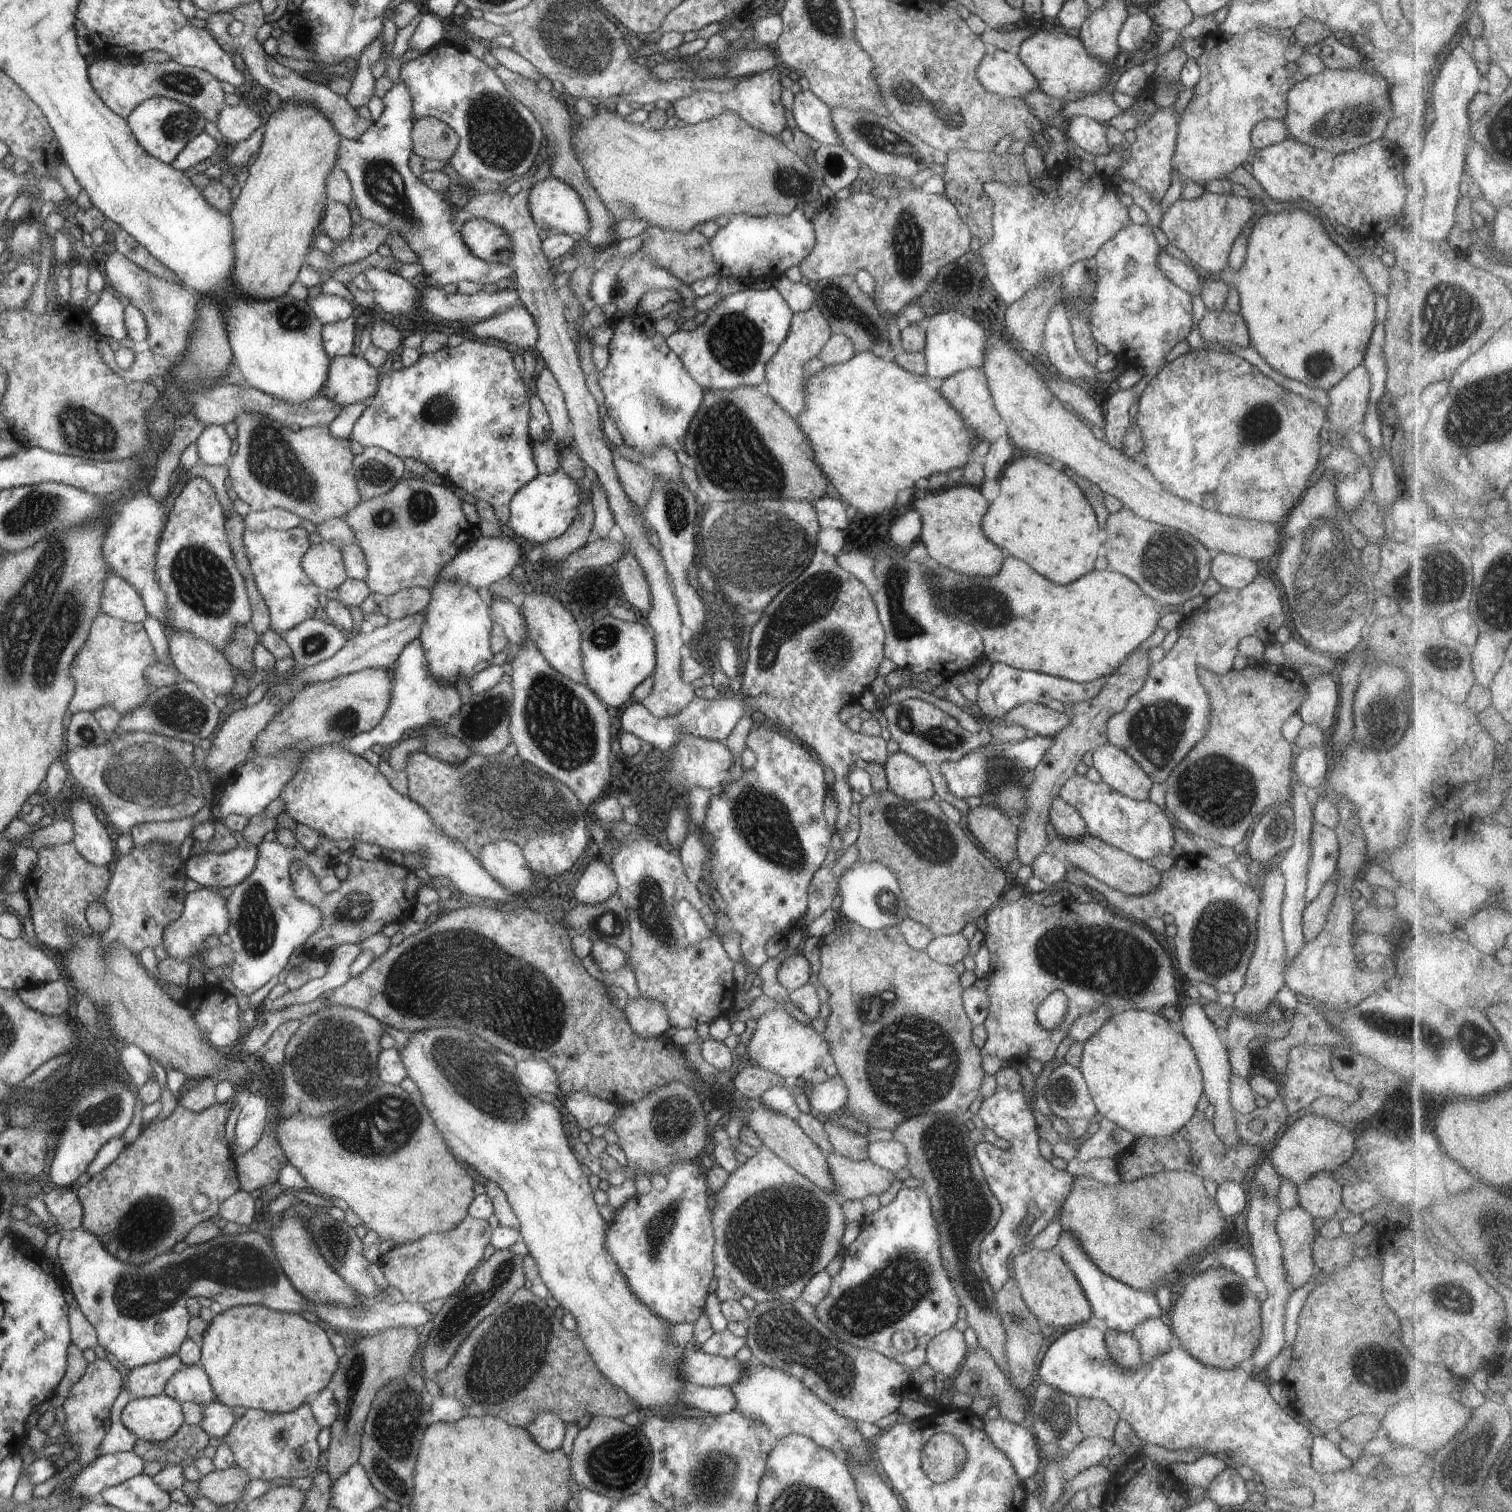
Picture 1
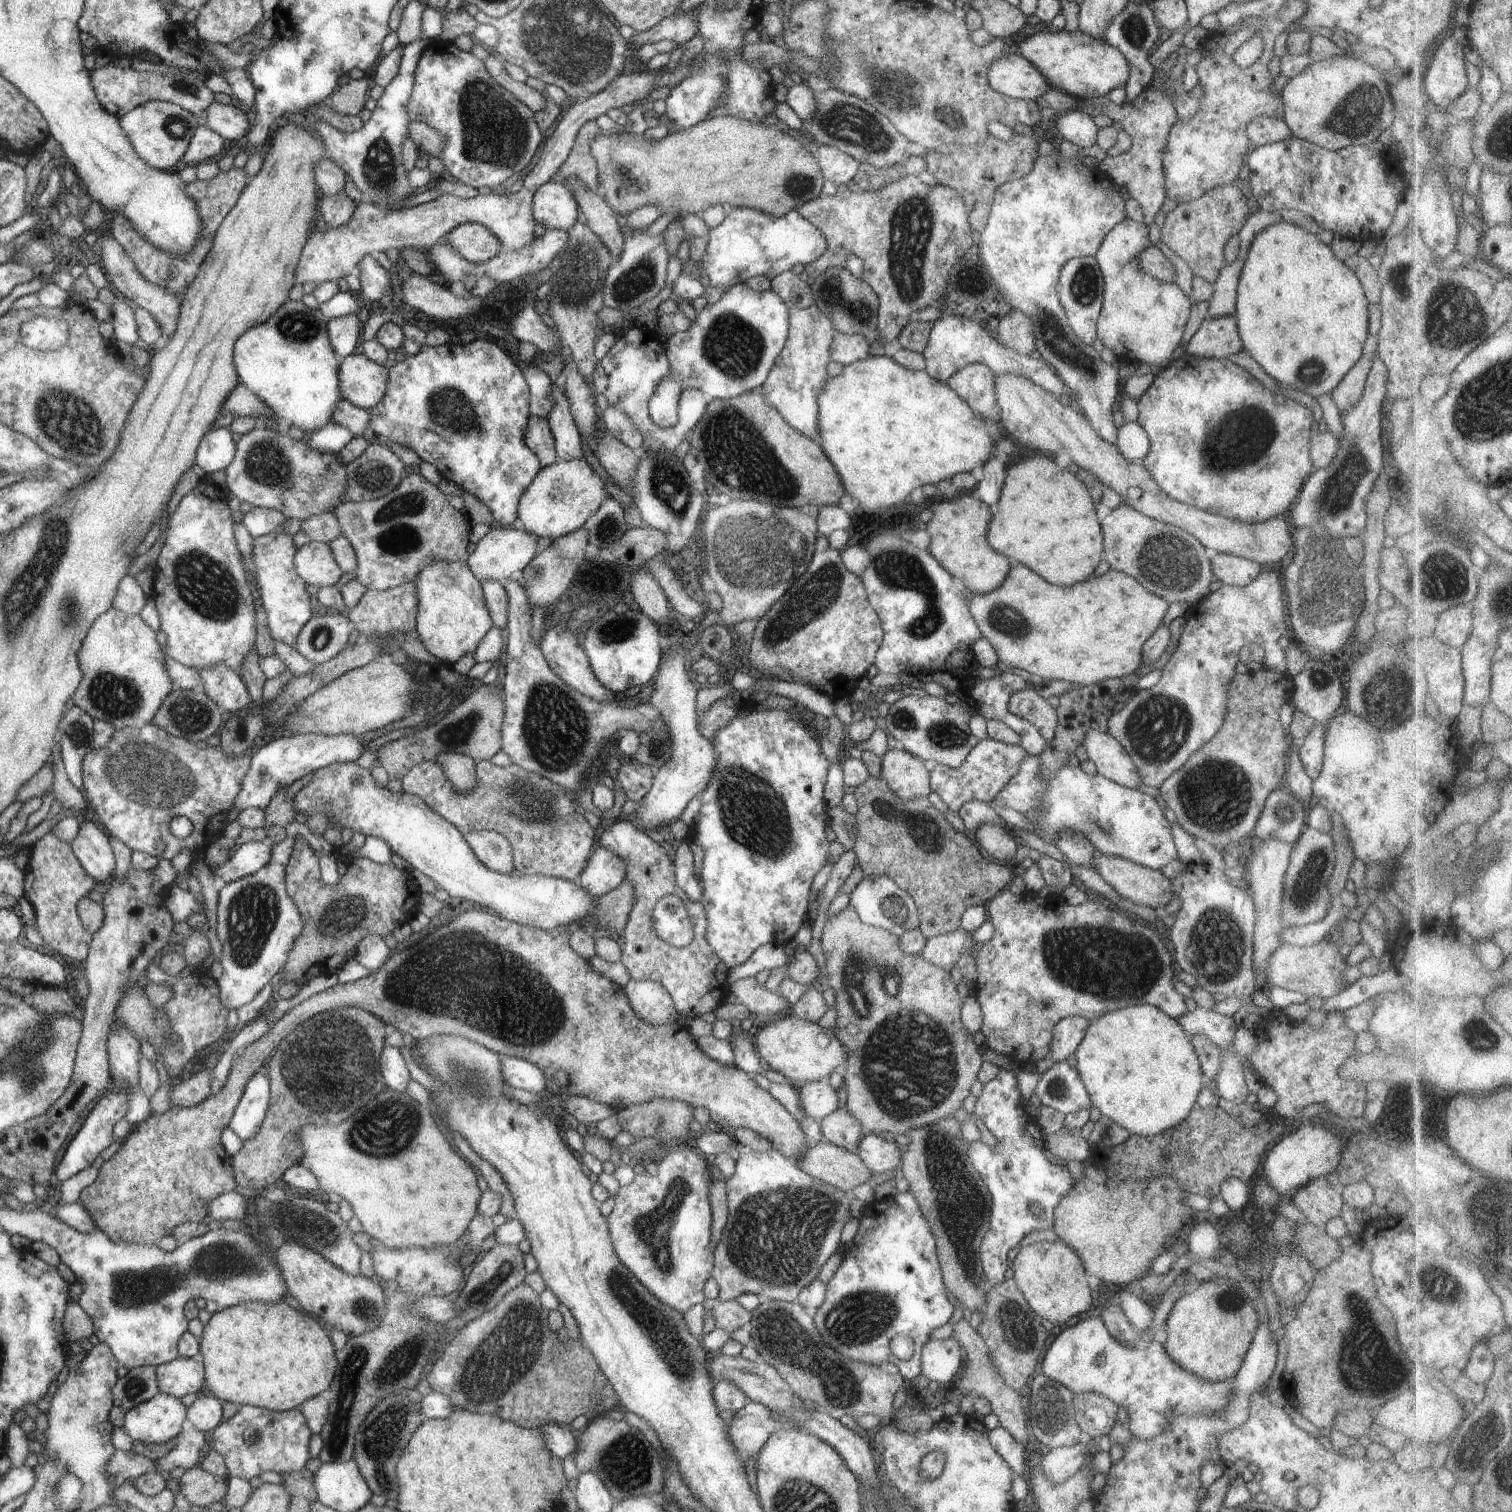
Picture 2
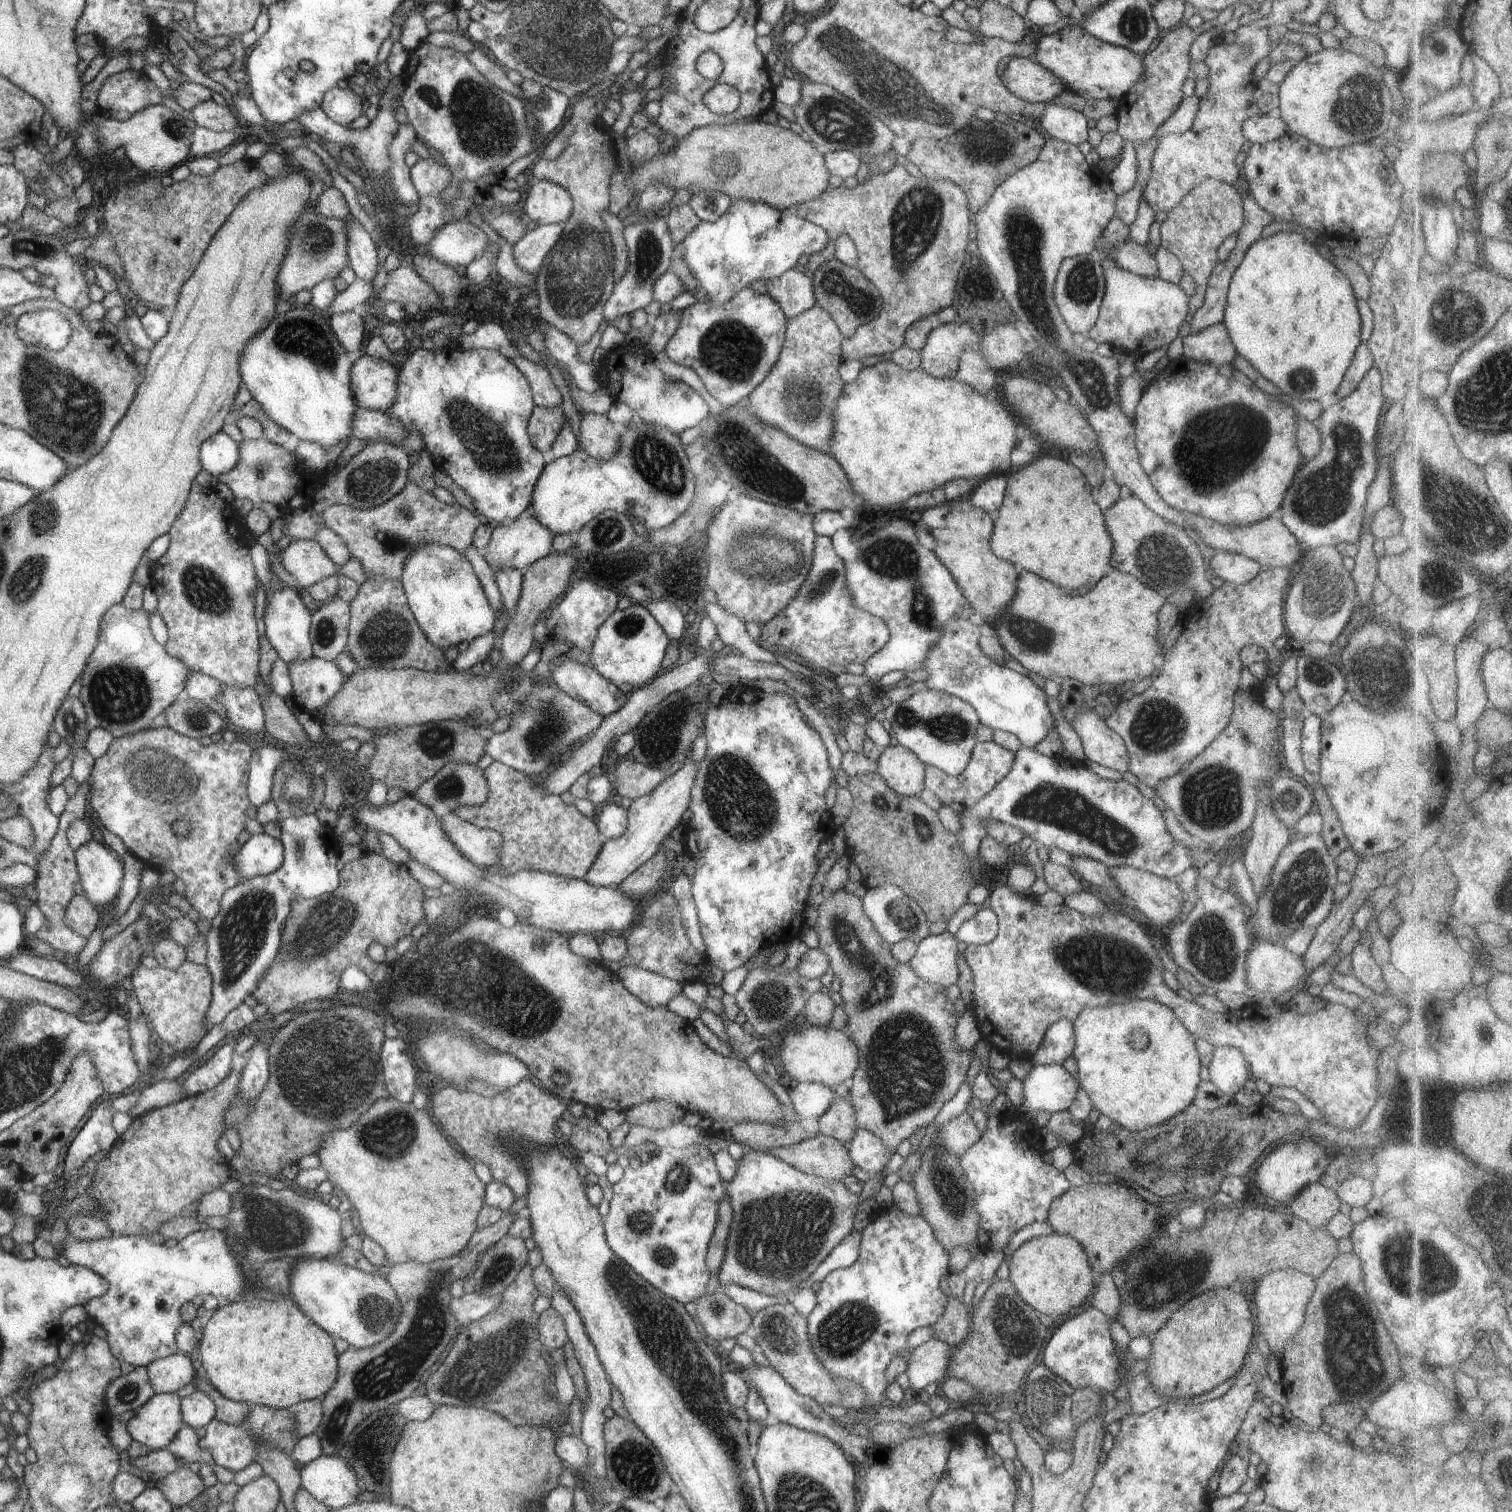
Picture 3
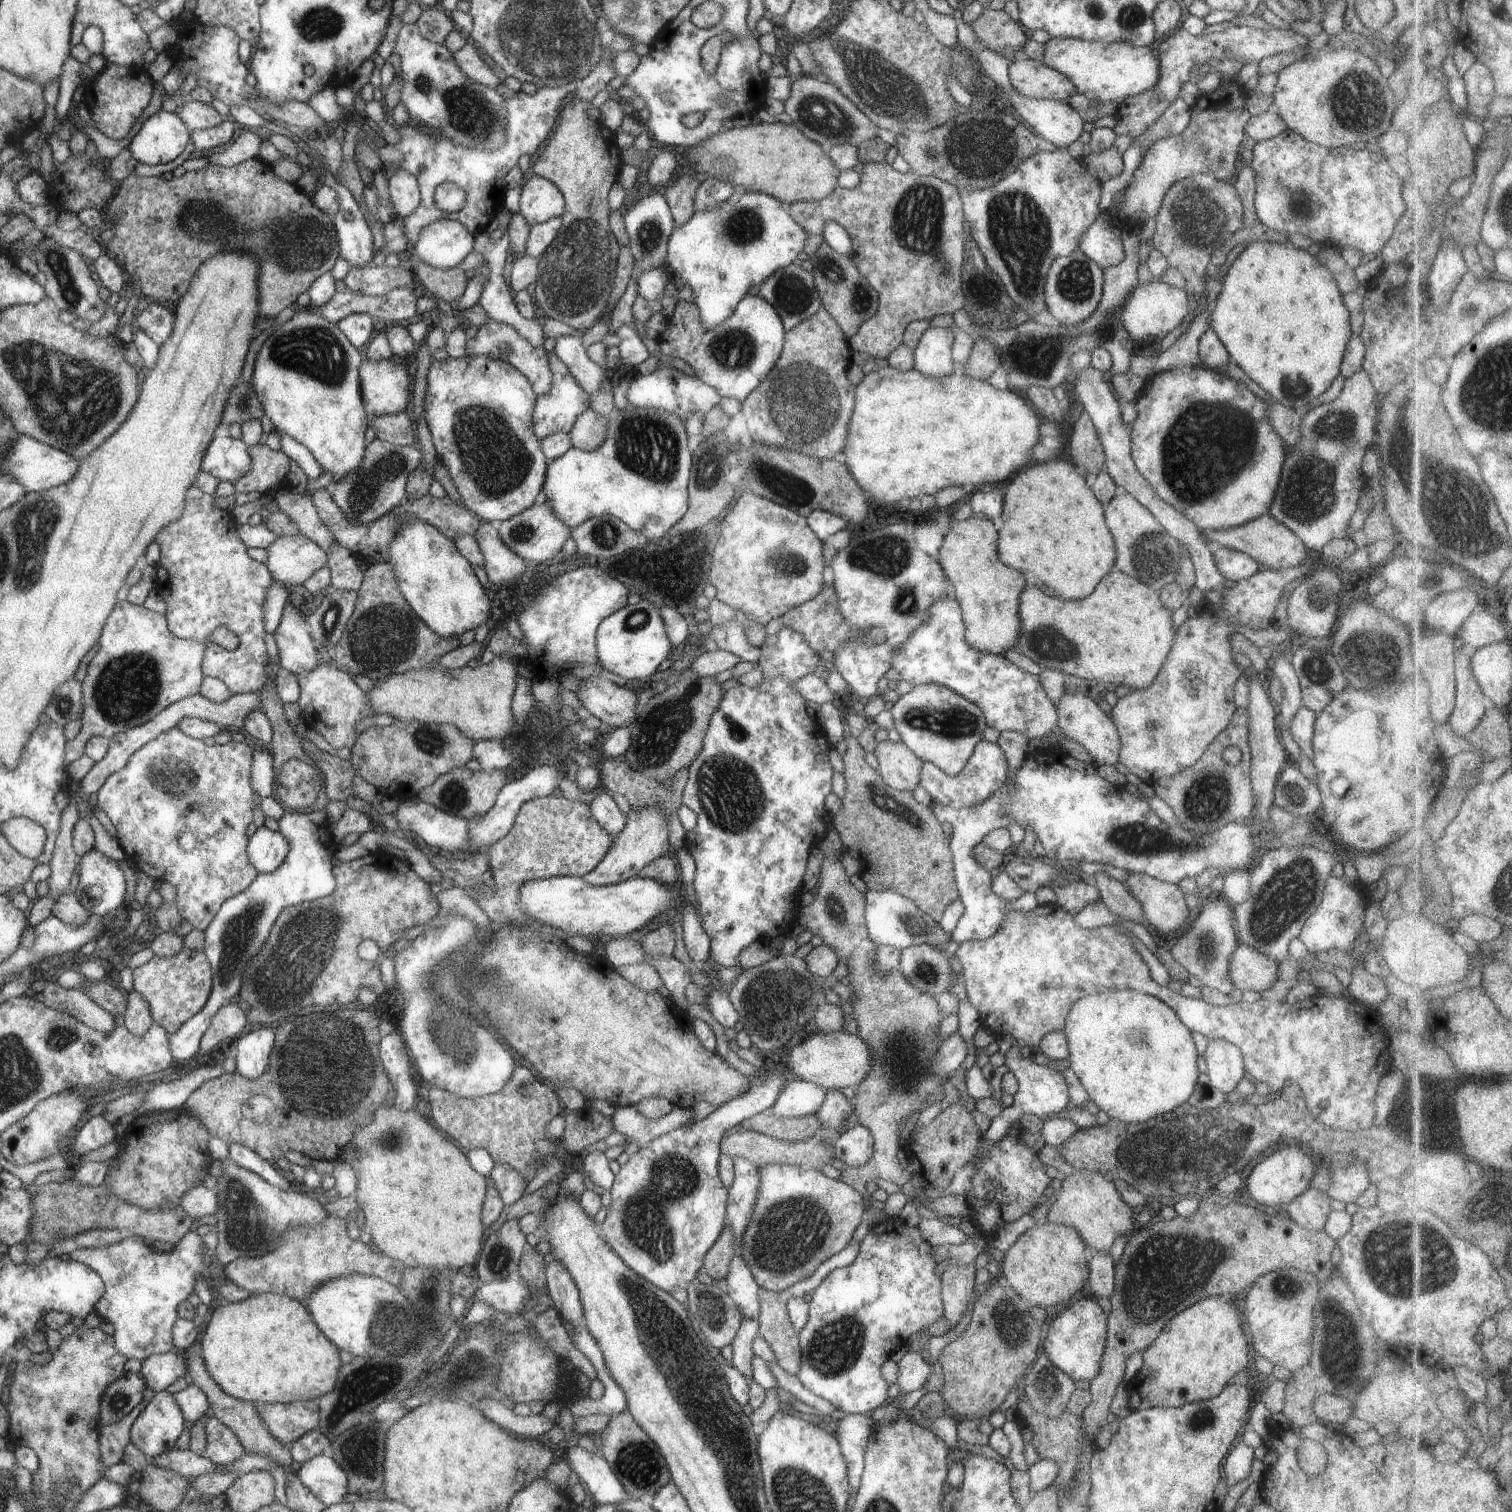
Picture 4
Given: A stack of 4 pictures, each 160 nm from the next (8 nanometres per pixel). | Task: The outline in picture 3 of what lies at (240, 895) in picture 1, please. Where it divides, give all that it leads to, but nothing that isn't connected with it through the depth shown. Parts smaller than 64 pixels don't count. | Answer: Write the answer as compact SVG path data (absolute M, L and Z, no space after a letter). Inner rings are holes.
M315 813L299 817L288 817L279 821L280 840L283 843L283 866L267 875L258 875L240 881L235 887L223 894L219 914L212 919L207 940L207 967L214 978L214 996L207 1012L207 1027L223 1022L226 1015L238 1008L248 996L252 995L265 978L272 963L279 956L283 944L283 932L291 916L291 900L298 897L310 898L331 893L338 888L341 881L340 871L336 867L339 859L339 846L342 844L335 837L329 824L320 822Z

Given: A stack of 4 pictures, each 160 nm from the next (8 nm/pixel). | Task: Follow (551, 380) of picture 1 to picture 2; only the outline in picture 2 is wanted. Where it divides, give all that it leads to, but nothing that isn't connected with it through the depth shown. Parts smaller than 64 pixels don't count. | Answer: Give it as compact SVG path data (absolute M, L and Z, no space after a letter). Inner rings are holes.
M552 386L552 398L554 398L554 408L547 417L550 422L551 432L555 436L555 449L558 453L559 461L578 460L585 458L582 451L582 438L576 424L574 416L570 411L570 404L566 399L565 392Z

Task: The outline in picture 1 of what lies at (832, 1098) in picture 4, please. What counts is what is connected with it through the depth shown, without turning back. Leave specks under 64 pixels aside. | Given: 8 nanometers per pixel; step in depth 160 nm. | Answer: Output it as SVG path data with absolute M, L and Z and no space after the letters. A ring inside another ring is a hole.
M825 1120L824 1126L825 1134L828 1134L834 1152L852 1160L869 1160L867 1136L855 1133L848 1128L839 1128L833 1121Z

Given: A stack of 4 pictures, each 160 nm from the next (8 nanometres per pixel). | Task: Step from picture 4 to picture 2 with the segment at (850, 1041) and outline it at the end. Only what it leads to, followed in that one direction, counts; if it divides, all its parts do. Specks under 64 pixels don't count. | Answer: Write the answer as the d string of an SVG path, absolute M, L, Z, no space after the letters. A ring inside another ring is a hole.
M792 1015L767 1023L752 1040L759 1058L764 1060L764 1065L784 1075L796 1086L828 1079L835 1072L845 1069L848 1062L848 1052L836 1038L833 1029L824 1029L817 1023L801 1020Z

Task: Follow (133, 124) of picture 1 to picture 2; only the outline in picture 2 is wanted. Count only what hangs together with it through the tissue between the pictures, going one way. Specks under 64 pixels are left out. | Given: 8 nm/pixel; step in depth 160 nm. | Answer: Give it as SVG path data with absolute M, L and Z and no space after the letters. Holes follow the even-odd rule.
M152 101L134 108L119 118L124 134L135 148L136 154L152 168L168 170L187 154L188 142L195 137L198 120L196 116L180 108L179 105L164 101Z

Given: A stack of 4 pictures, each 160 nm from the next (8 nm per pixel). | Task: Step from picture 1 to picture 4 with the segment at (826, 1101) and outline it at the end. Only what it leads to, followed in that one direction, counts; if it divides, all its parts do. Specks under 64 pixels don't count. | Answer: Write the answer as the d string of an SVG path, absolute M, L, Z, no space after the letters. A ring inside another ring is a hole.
M804 1080L787 1082L774 1102L777 1117L802 1117L817 1114L827 1090Z

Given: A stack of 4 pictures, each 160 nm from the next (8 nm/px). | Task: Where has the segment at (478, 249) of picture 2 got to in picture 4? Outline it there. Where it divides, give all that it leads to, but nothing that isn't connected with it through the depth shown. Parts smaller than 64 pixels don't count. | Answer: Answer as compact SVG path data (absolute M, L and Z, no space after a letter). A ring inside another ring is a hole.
M436 220L420 230L414 250L418 262L450 269L459 266L470 252L475 251L475 237L458 221Z

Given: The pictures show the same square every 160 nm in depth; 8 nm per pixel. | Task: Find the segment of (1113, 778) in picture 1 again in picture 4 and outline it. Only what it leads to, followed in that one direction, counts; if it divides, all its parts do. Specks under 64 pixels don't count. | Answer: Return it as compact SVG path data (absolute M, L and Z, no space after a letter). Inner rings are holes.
M1065 692L1062 700L1055 707L1058 728L1060 728L1062 736L1073 739L1083 746L1090 754L1094 765L1097 767L1104 764L1114 766L1118 762L1120 738L1114 722L1108 716L1105 705L1096 703L1090 696L1082 696L1076 692Z

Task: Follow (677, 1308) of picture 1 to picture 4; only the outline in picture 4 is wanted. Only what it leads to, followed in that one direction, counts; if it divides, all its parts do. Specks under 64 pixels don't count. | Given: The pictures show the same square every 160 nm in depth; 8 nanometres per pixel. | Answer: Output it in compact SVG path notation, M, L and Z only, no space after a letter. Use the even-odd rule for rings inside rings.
M769 1066L762 1070L758 1082L750 1086L748 1092L722 1104L704 1119L690 1122L668 1134L654 1138L648 1146L640 1148L626 1164L621 1166L610 1189L612 1202L607 1208L607 1218L599 1225L599 1231L609 1248L624 1264L649 1284L669 1293L676 1288L687 1290L688 1284L697 1279L698 1270L703 1269L703 1261L708 1250L727 1224L728 1189L722 1184L718 1171L721 1156L720 1142L726 1130L774 1107L774 1102L779 1098L785 1083L784 1072Z

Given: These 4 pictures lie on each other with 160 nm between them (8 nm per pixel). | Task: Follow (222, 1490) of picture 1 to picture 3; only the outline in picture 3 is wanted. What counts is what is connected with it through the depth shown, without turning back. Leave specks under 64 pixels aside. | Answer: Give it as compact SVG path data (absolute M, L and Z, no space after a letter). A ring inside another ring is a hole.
M191 1466L180 1467L168 1473L163 1480L158 1480L157 1487L174 1507L188 1504L207 1488L195 1467Z

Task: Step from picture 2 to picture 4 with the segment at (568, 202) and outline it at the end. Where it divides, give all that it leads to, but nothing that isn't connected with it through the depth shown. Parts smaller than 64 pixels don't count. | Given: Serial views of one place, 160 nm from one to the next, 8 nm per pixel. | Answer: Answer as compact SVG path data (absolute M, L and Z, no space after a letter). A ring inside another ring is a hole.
M527 175L522 185L519 213L531 228L564 215L566 201L554 182L538 175Z

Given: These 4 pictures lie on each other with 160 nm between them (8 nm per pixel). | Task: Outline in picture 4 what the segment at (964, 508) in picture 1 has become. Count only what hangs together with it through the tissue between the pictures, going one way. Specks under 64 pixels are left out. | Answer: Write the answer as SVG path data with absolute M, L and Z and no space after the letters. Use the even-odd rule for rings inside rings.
M970 516L967 520L954 520L948 526L948 533L944 536L940 554L936 558L951 585L951 593L960 604L965 626L965 640L974 648L986 655L996 654L1005 656L1006 652L1016 646L1020 636L1019 601L1022 590L1027 586L1025 574L1021 571L1005 566L998 557L998 532L988 518Z

